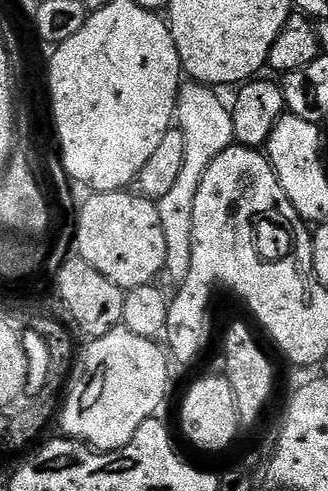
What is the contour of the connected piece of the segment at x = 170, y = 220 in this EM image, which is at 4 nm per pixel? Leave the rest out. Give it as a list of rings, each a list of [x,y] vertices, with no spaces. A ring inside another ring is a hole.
[[[187,82],[180,87],[179,98],[175,105],[177,130],[185,138],[185,162],[181,166],[181,174],[177,183],[169,189],[169,194],[157,202],[161,230],[165,230],[165,246],[167,247],[166,271],[172,272],[176,278],[187,275],[191,265],[191,235],[193,234],[193,202],[197,198],[197,190],[205,170],[226,148],[236,143],[233,130],[231,108],[219,101],[214,87],[198,82]]]

